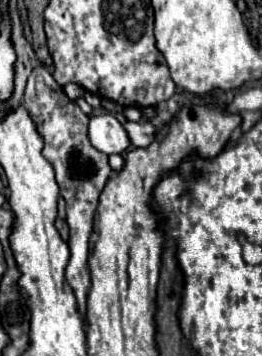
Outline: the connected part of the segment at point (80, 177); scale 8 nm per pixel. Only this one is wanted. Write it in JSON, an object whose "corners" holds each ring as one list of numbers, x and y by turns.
{"corners":[[39,65,33,69,27,87,25,87,25,99,23,99,27,111,31,113,33,121,37,123,37,131,41,133,45,147,43,155,45,159,53,165,57,185,61,189,61,195,67,203,67,225,71,229,69,233,69,249,71,249,71,259,67,265,67,281,75,291,77,303,81,313,85,313,83,305,87,299,87,237,91,235,91,225,93,225,93,215,95,215,95,205,99,199,99,193,103,191,103,185,111,177,111,167,107,161,105,153,99,153,89,141,87,141,87,115,77,107,75,101,71,101,63,89,55,83,51,73]]}

